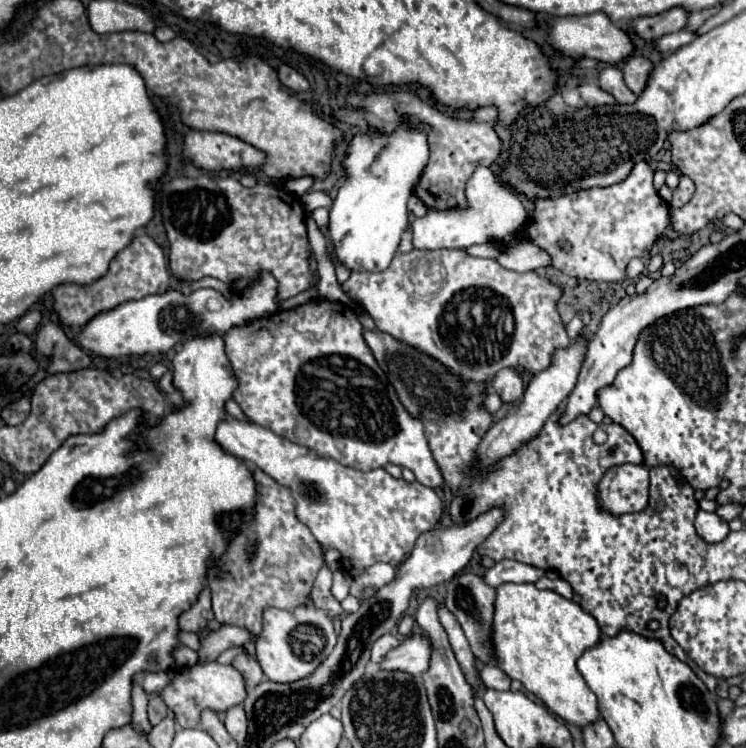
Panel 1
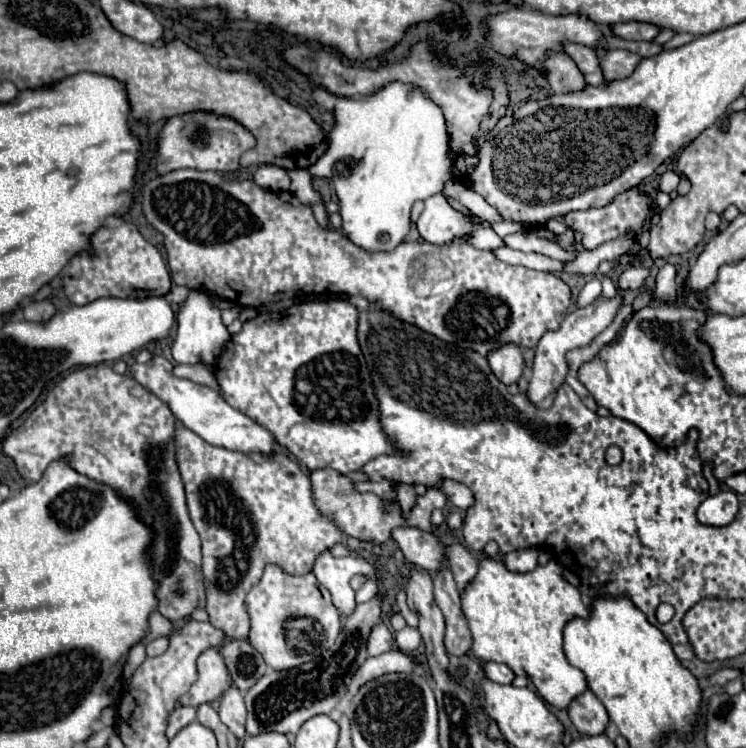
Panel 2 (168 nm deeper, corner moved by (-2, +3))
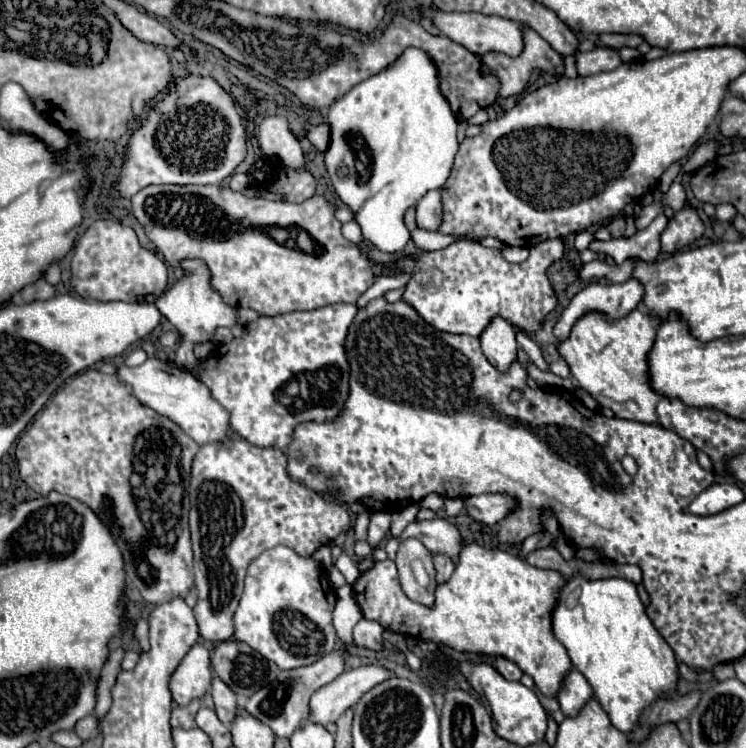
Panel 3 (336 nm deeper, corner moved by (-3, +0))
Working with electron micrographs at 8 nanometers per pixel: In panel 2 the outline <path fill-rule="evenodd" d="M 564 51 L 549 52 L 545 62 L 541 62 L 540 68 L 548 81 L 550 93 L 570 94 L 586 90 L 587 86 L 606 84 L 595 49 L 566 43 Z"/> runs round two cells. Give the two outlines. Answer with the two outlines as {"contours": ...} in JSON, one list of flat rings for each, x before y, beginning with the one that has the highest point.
{"contours":[[[566,43,564,51,574,60,575,66,578,66,589,86,599,87,606,84,607,79,603,74,595,49,580,44]],[[549,52,540,68,548,81,550,93,561,95,586,90,589,84,582,72,575,66,574,60,562,52]]]}

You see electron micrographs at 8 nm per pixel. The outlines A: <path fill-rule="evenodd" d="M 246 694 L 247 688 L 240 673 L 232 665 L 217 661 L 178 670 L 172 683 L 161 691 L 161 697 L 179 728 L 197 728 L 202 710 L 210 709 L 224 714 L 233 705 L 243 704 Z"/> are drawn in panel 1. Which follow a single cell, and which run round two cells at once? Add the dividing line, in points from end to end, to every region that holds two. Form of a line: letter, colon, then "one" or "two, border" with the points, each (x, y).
A: one

